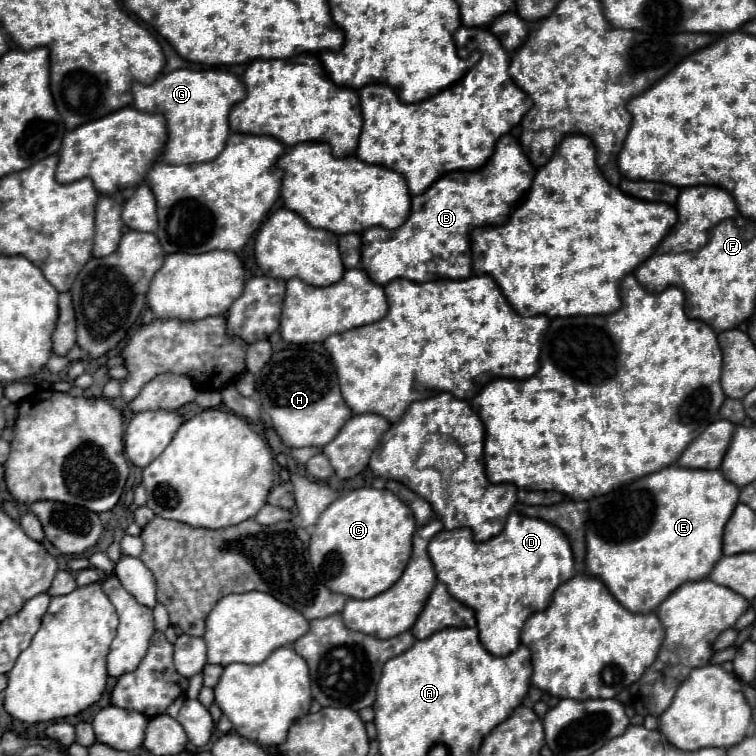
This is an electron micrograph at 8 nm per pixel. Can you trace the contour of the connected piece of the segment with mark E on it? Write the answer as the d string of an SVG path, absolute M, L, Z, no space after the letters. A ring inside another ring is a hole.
M665 467L619 487L609 495L589 501L585 573L599 577L611 595L633 613L655 611L679 585L709 577L723 555L723 529L739 503L739 487L723 477L719 469Z

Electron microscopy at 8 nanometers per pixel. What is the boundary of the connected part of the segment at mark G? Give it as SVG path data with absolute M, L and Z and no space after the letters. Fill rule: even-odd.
M177 69L159 77L151 85L133 85L135 107L147 113L161 113L167 119L167 145L161 161L171 165L213 161L227 143L229 137L229 111L235 101L243 101L243 81L223 69Z

